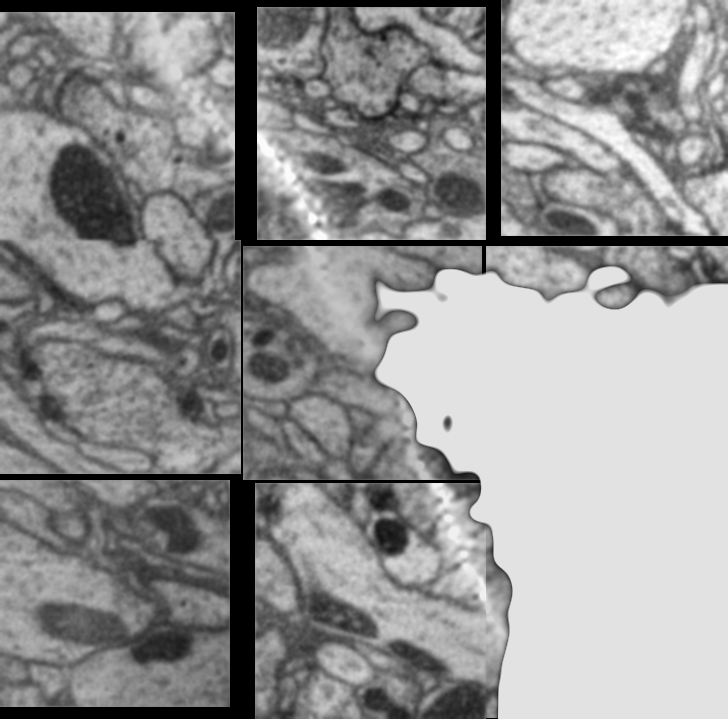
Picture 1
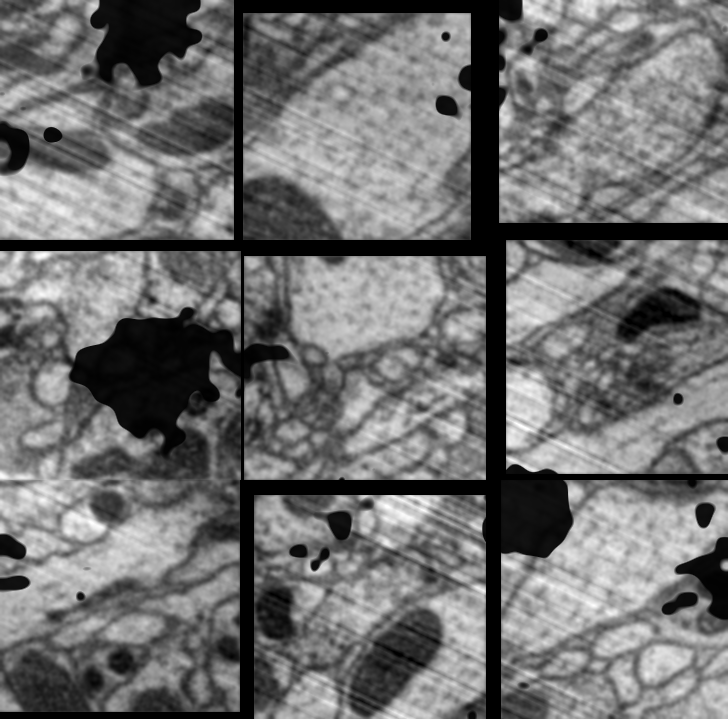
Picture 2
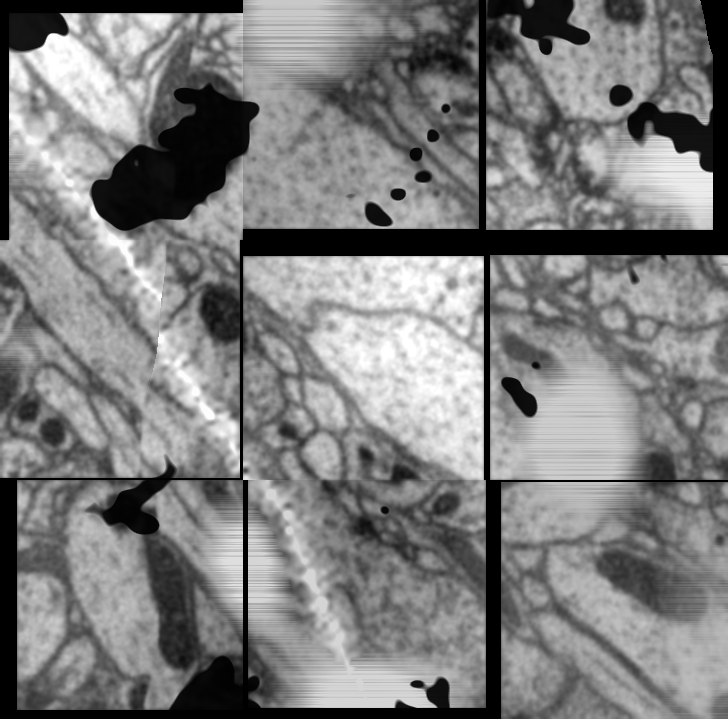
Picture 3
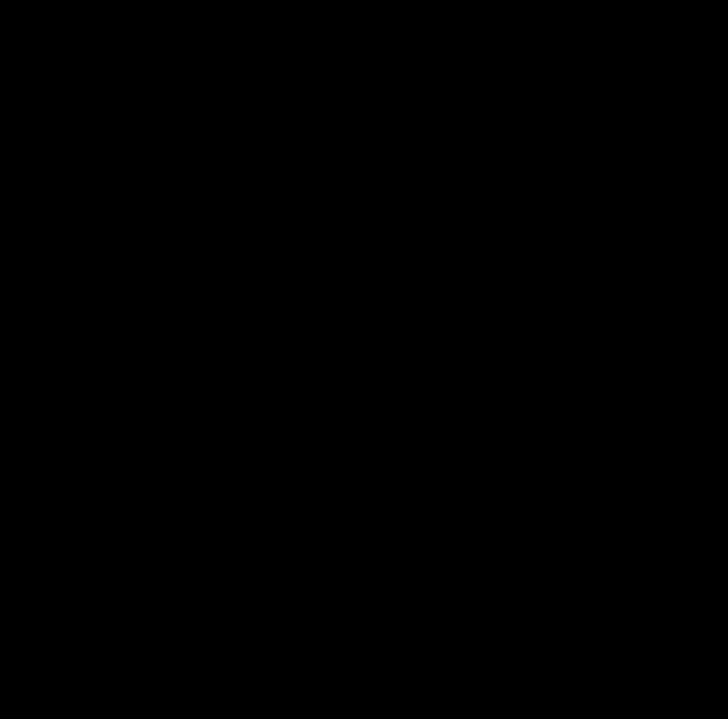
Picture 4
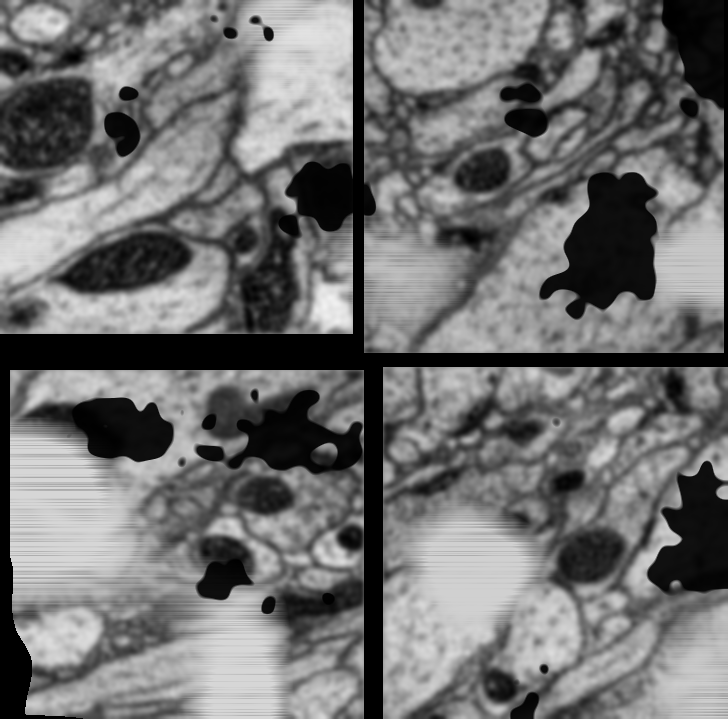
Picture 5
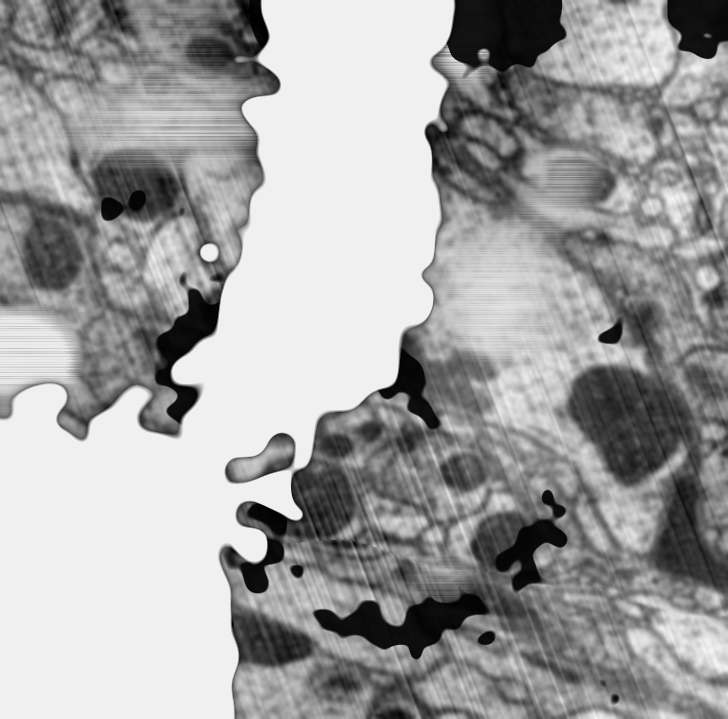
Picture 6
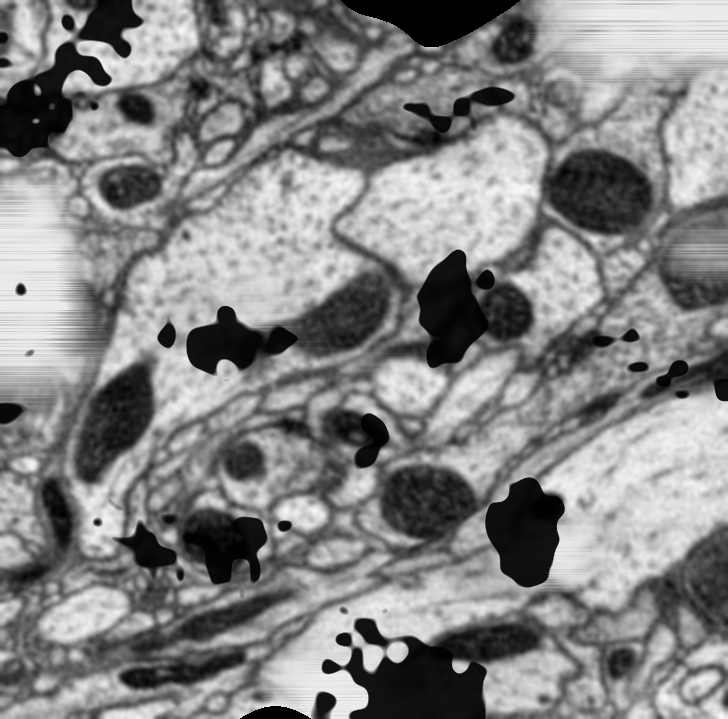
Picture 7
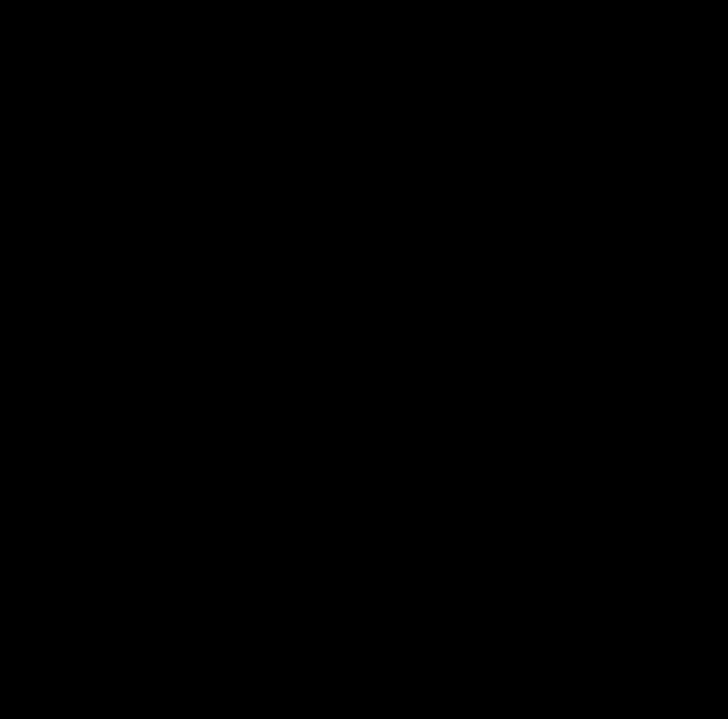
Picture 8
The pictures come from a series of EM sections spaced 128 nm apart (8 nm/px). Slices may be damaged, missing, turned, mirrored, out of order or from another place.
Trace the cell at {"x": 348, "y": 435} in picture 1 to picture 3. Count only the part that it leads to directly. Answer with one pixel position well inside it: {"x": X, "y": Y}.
{"x": 321, "y": 452}

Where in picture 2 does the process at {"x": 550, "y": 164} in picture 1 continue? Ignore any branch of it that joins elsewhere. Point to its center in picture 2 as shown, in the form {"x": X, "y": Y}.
{"x": 448, "y": 429}

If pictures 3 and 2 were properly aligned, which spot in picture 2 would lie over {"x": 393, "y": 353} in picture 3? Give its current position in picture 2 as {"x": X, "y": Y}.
{"x": 583, "y": 558}

